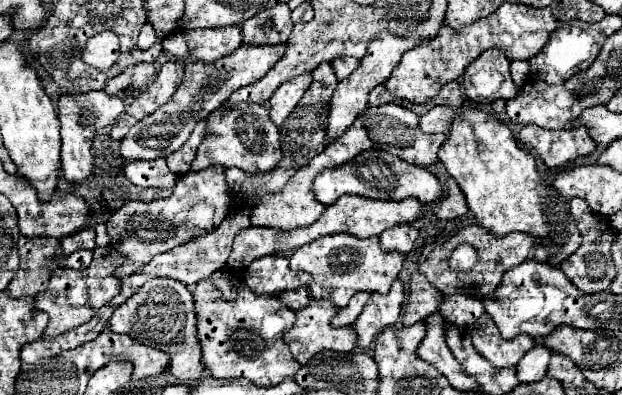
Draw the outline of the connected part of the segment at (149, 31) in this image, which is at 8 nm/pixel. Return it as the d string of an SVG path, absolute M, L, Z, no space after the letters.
M146 23L146 25L142 27L142 31L140 31L140 37L138 37L136 47L138 47L138 49L150 49L154 43L156 43L154 29L152 29L152 25L150 25L150 23Z

